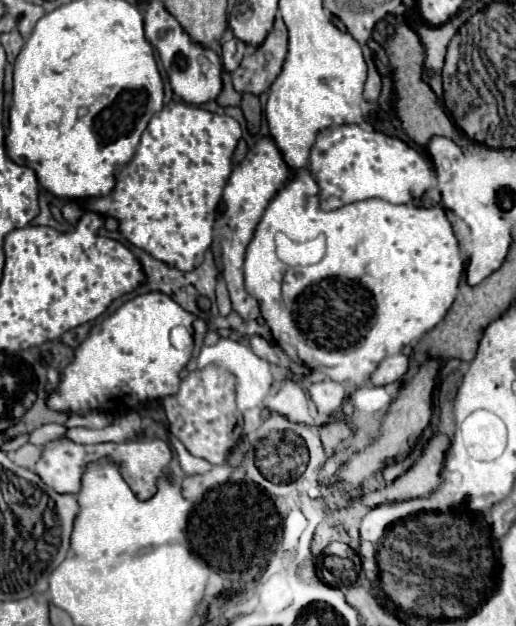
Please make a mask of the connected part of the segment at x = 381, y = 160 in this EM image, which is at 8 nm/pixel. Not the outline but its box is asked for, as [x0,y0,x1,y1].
[310,125,432,211]

